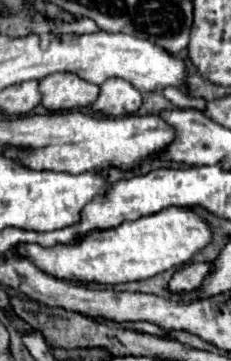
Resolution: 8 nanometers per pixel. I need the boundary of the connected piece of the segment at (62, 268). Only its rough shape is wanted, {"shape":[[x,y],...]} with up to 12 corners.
{"shape":[[166,208],[74,244],[20,244],[58,280],[122,284],[182,266],[206,220]]}

